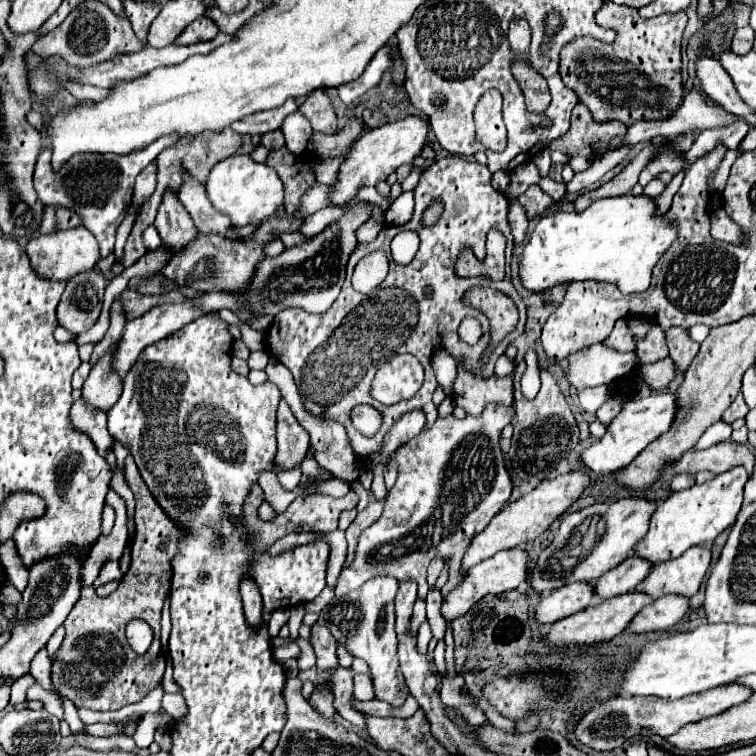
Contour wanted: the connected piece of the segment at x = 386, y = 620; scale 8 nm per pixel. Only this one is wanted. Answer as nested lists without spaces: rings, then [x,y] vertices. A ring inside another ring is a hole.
[[[374,577],[368,579],[360,589],[346,595],[342,601],[332,603],[330,615],[322,611],[322,623],[332,631],[338,643],[344,643],[354,657],[364,659],[370,665],[370,675],[374,681],[374,693],[378,699],[388,701],[394,707],[402,707],[410,691],[406,691],[406,681],[398,667],[398,637],[394,631],[394,597],[400,583],[394,577]]]

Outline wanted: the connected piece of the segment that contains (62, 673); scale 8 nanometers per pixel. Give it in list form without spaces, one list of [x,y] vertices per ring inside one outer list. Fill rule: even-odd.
[[[130,455],[126,457],[126,481],[136,499],[136,535],[132,541],[130,569],[122,577],[120,587],[106,599],[98,597],[94,587],[82,589],[80,601],[74,605],[64,623],[66,637],[62,647],[52,659],[54,687],[62,695],[70,697],[76,707],[94,711],[116,711],[126,703],[138,703],[152,689],[160,687],[164,675],[164,655],[160,651],[160,611],[162,649],[166,649],[170,635],[170,613],[166,597],[172,579],[172,559],[178,555],[178,543],[182,543],[182,535],[186,535],[186,529],[170,519],[158,501],[150,495],[150,489],[140,477],[140,471]],[[132,617],[148,621],[154,629],[154,641],[144,657],[134,655],[124,635],[126,621]]]

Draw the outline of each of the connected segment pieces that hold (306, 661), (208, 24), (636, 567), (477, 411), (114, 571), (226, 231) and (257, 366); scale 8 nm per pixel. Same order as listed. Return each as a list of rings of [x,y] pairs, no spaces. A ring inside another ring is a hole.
[[[298,637],[296,641],[298,641],[298,647],[302,651],[298,660],[299,670],[308,670],[315,666],[316,659],[314,659],[314,647],[312,647],[312,643],[308,639],[302,639],[302,637]]]
[[[200,17],[196,21],[192,21],[176,39],[178,45],[192,45],[192,43],[200,43],[200,41],[210,41],[218,35],[218,27],[214,27],[212,19]]]
[[[632,555],[630,559],[622,561],[618,567],[610,569],[606,575],[602,575],[596,581],[596,593],[602,599],[614,597],[614,595],[622,595],[622,593],[630,593],[634,591],[634,587],[638,583],[642,583],[642,579],[646,579],[646,575],[654,569],[654,563],[650,563],[648,559],[638,559],[638,555]]]
[[[458,367],[452,397],[454,403],[462,407],[468,415],[482,415],[484,407],[488,407],[490,403],[502,403],[508,407],[514,399],[512,377],[498,379],[496,375],[492,375],[490,379],[480,379],[474,373]]]
[[[108,561],[102,569],[100,569],[100,575],[98,575],[98,579],[94,581],[94,587],[98,587],[98,585],[102,585],[102,583],[108,583],[108,581],[118,581],[118,561]]]
[[[184,171],[184,181],[178,191],[178,199],[182,199],[184,207],[194,219],[194,225],[200,233],[218,233],[230,239],[236,239],[236,235],[230,231],[230,219],[226,215],[220,215],[212,203],[206,197],[204,185],[200,185],[188,171]]]
[[[265,350],[251,352],[247,359],[248,366],[251,370],[264,370],[269,363],[270,356]]]

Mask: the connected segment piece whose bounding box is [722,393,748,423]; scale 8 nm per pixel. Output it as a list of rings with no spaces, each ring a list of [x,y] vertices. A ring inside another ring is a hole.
[[[738,393],[738,397],[734,399],[734,403],[726,409],[726,413],[722,415],[722,419],[726,421],[726,423],[732,423],[732,421],[736,421],[736,419],[740,419],[740,417],[746,417],[746,413],[748,413],[748,405],[744,403],[744,399],[742,399],[742,393]]]

